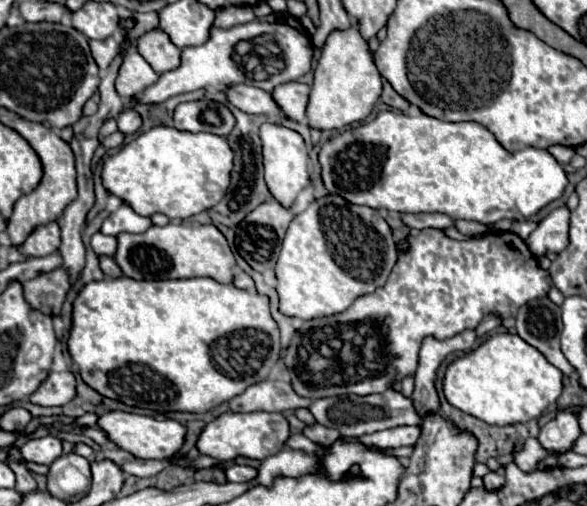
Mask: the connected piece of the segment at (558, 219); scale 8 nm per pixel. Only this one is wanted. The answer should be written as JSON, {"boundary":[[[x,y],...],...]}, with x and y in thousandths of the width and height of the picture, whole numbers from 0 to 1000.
{"boundary":[[[961,405],[920,437],[917,453],[896,472],[896,484],[910,508],[930,504],[934,496],[954,500],[968,484],[968,429],[971,413]]]}

